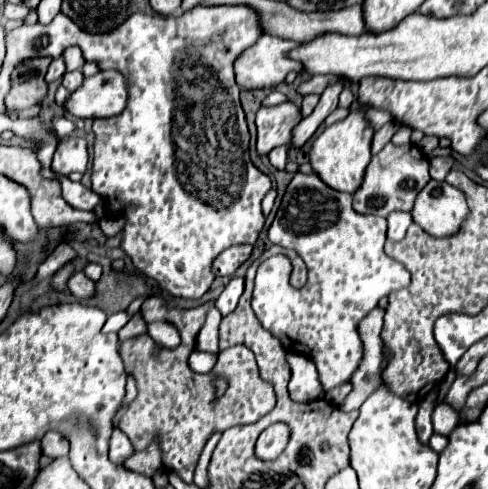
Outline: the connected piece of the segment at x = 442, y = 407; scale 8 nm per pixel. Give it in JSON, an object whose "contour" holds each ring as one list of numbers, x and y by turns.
{"contour":[[438,404,436,410,434,410,434,416,432,416,432,422,434,422,434,430,438,434,446,434,456,428,458,424,458,412,452,410,448,404]]}

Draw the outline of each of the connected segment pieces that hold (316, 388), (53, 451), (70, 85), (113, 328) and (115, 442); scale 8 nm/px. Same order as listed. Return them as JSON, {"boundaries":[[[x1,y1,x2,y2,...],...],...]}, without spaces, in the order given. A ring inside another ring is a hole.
{"boundaries":[[[288,352,286,358,292,368,292,380,288,386,290,398,300,404,324,398,324,390,320,390,320,378,316,374,316,366,312,366,312,360,304,358,304,354,292,352]],[[48,432,42,438,42,452,50,458,60,458,60,456,68,456,70,450,70,442,58,434,58,432]],[[80,70,66,72,66,74,64,74,64,80,62,80,62,86,64,86,64,88,68,88,70,92,74,92,76,88,80,88,82,80,84,80,84,76,82,76,82,72,80,72]],[[126,310,114,313,106,320,104,332,118,332,130,319,131,315,129,315]],[[114,428,112,438,110,438,110,458,112,458,112,462,122,466,122,462,132,454,132,450,134,448,132,448,130,440,124,436,124,432]]]}

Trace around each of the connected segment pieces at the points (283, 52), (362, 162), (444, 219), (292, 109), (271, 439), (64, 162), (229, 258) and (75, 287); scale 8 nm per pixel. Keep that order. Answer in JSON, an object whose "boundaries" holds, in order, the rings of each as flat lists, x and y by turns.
{"boundaries":[[[262,34,234,62,236,82,242,88,270,88,284,82,288,72,302,72,300,62,288,58,288,52,300,44]],[[364,108,352,110,344,120,332,124,318,138,312,140,312,146,308,152,308,162,312,166,312,172,318,178,322,178,324,184,330,186,332,190,354,194,360,188,364,170,372,158,372,154,370,154,372,136,374,136,374,128,370,128,370,124,366,122]],[[430,180,418,194,412,218,434,238,448,238,460,230,468,214,464,194,446,182]],[[284,102,280,106,262,106,256,114,258,154,264,156,276,146,288,146,292,140,292,128,300,120,300,110,292,102]],[[272,424,260,434,255,445,255,454,263,460,274,460,286,448,290,430,286,424]],[[70,136,70,138,58,142,58,148,54,152,50,168,56,174,68,176,73,172,84,173,84,170,87,169,88,161,89,154,86,140,78,138,78,136]],[[240,244,240,246,226,248,214,260,216,276,232,276,238,270,238,266,244,264,250,258,250,254,252,254,252,246,250,244]],[[76,272,70,280,68,280,68,290,72,292,72,296,76,296,78,300,84,300,84,298,92,298,96,288,94,288,94,282,90,278,84,276,84,272]]]}

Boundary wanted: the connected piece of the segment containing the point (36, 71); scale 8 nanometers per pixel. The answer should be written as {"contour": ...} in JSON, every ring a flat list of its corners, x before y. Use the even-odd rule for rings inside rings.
{"contour":[[34,58,18,66,12,74,12,90,6,96,8,112,32,108,40,104,48,92,44,74,52,58]]}

